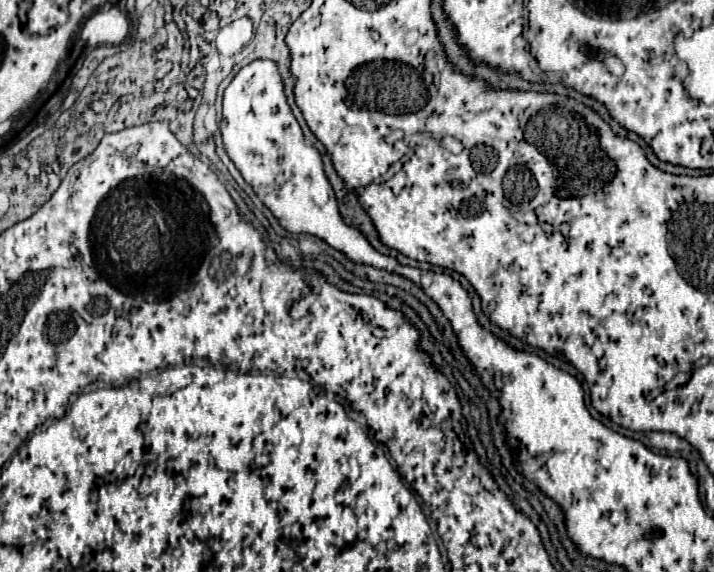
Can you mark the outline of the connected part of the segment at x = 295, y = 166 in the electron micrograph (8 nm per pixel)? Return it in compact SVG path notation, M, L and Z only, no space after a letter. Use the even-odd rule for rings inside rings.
M258 59L238 71L224 91L224 119L220 131L228 157L286 231L316 235L354 263L396 271L398 275L420 283L420 269L404 267L394 257L378 253L358 229L352 229L340 217L338 201L332 185L328 185L322 157L314 145L306 145L304 141L304 133L286 101L284 81L276 61Z

